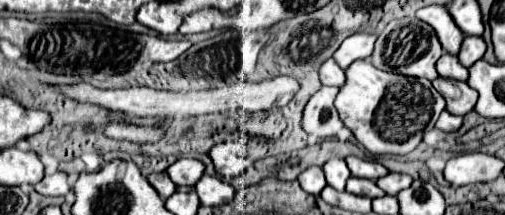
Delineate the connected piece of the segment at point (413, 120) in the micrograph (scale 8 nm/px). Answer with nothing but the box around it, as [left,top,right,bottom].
[334,59,446,155]

